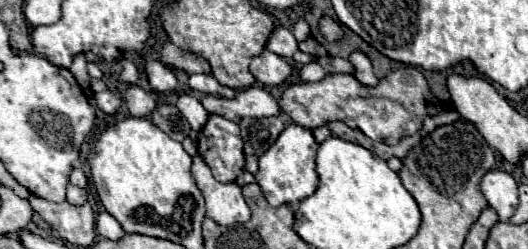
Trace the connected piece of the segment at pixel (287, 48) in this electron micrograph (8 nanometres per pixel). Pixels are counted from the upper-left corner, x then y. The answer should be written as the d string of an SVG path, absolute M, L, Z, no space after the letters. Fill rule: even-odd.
M280 26L280 28L276 28L276 30L272 32L266 48L268 48L270 52L274 52L274 54L278 54L278 56L282 56L282 58L288 60L288 58L292 58L292 54L298 50L298 42L296 42L296 38L292 36L290 30L286 30L286 28Z

